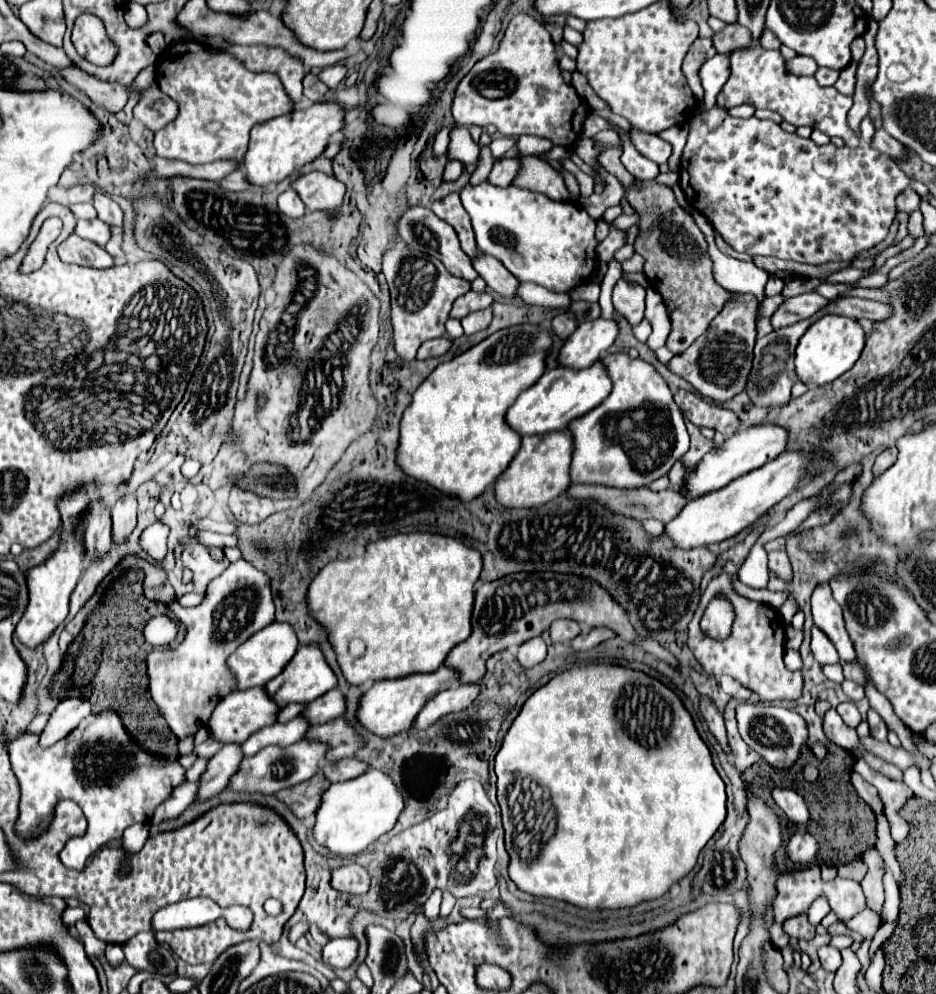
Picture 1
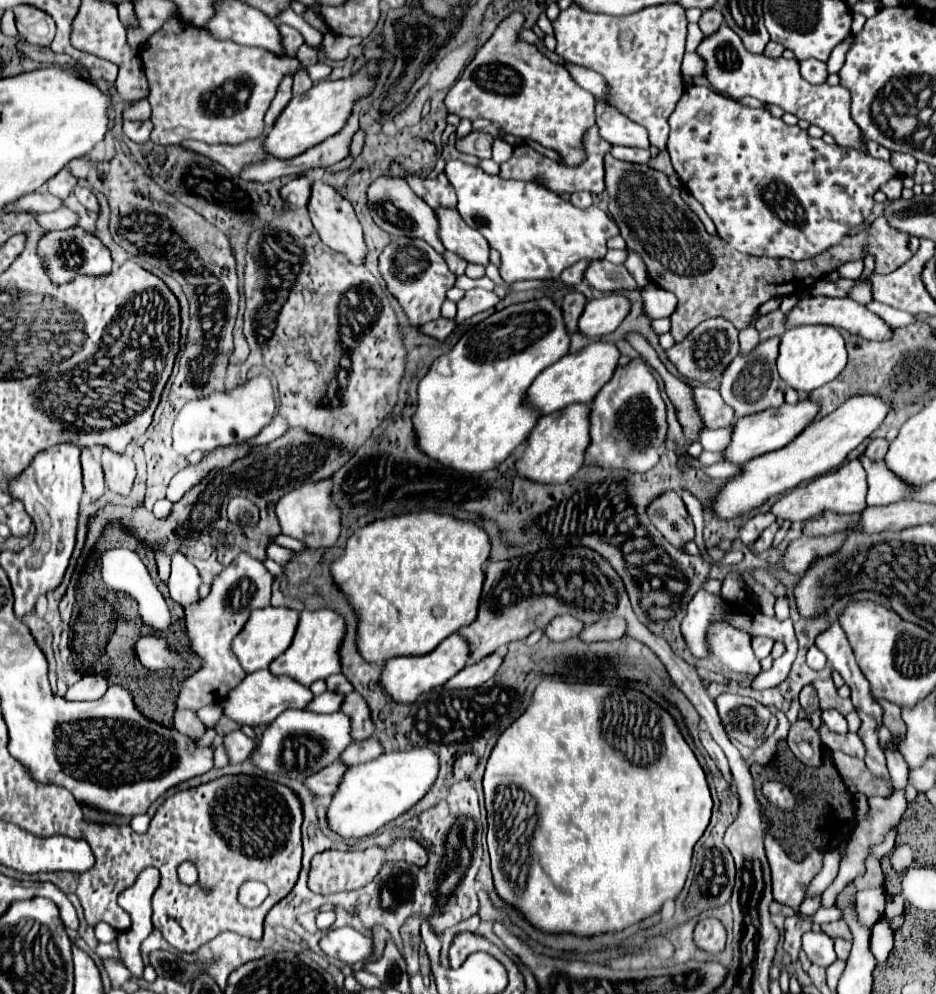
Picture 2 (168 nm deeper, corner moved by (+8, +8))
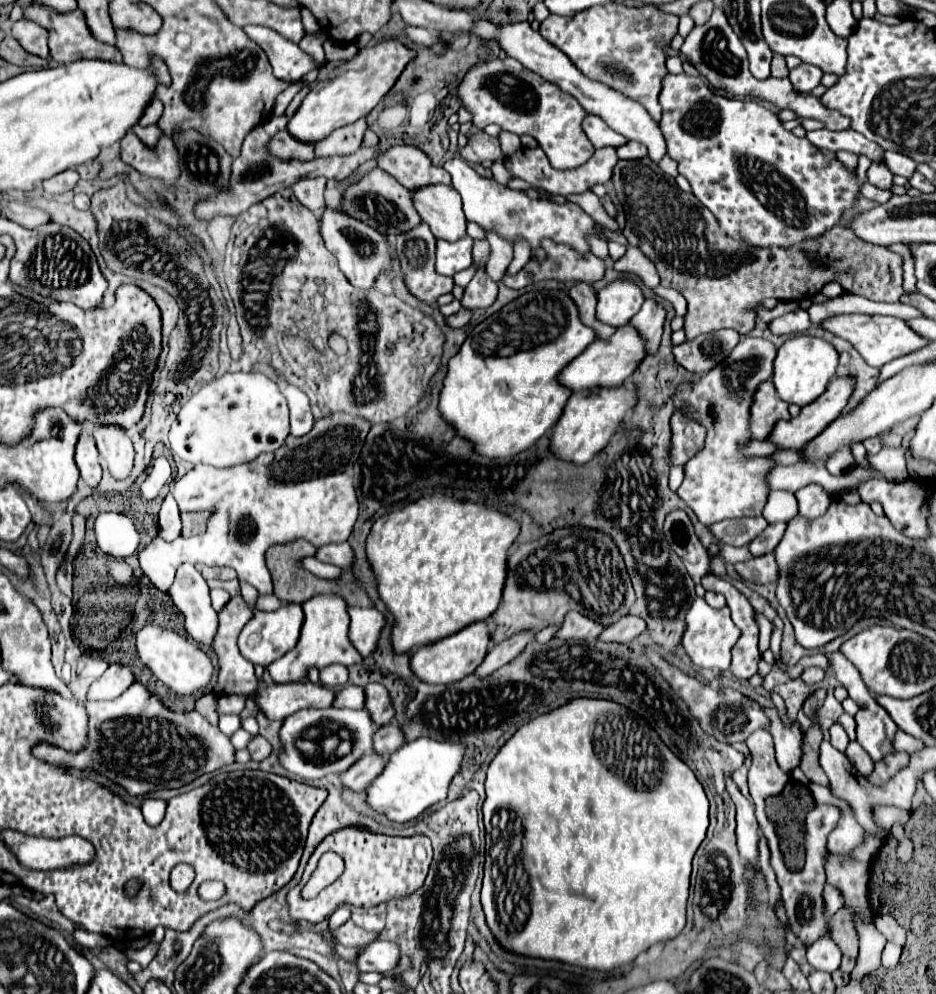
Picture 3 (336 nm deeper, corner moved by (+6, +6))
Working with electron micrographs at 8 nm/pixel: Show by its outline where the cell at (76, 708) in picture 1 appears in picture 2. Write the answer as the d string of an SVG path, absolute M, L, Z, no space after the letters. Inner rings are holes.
M103 673L85 675L81 681L71 685L63 697L69 701L95 701L95 699L101 699L105 695L107 687L109 685L107 685Z

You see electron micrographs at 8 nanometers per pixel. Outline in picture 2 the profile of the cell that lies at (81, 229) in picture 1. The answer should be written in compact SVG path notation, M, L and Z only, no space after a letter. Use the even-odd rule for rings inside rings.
M61 207L57 211L51 213L39 213L37 221L47 229L47 231L55 231L55 229L69 229L75 227L79 221L79 215L67 207Z

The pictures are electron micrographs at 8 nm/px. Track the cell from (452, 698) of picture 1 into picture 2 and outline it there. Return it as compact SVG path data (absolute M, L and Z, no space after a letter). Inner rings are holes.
M503 649L495 651L493 655L485 657L479 663L471 663L471 665L463 667L455 677L451 677L443 685L443 689L473 689L473 687L479 687L481 683L485 683L487 679L491 679L495 675L501 661L503 661Z

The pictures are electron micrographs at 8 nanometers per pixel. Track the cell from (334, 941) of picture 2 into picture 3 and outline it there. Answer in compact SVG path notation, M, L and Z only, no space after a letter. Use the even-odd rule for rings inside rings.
M375 939L357 957L357 967L359 967L359 971L387 973L399 965L399 959L401 959L399 945L395 945L393 941Z

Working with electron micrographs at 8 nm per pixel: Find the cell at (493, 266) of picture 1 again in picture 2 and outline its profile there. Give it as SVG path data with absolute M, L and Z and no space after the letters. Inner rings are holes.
M437 209L439 219L439 239L447 251L459 255L467 263L475 265L489 265L489 243L473 231L469 225L463 223L461 215L455 209Z

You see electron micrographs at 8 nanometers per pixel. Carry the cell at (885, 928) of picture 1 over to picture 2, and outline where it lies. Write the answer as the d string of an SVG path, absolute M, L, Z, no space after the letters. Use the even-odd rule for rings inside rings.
M885 895L885 917L887 919L895 919L897 915L903 915L903 905L905 905L905 899L901 895Z

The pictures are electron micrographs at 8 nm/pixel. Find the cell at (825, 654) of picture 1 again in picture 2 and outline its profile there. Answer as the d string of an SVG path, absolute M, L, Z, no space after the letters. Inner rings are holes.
M813 645L813 647L809 649L809 653L807 653L807 663L809 663L809 667L813 667L813 669L823 669L825 663L827 663L825 653L823 653L819 647Z

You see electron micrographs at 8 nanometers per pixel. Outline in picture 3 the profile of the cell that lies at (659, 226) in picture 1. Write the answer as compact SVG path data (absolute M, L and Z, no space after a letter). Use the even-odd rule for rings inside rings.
M649 157L637 161L619 161L613 169L613 185L623 211L627 213L623 235L627 237L629 245L641 249L657 265L663 287L679 289L689 303L683 327L687 339L695 339L697 335L719 331L725 327L735 329L739 335L745 335L755 325L755 313L751 309L763 299L775 297L781 301L801 301L817 295L827 283L833 281L837 281L845 293L861 295L871 301L899 303L899 297L903 295L903 257L891 253L881 245L861 241L851 229L845 229L841 225L835 225L835 229L829 229L827 233L823 233L823 237L815 237L815 241L791 245L791 249L759 249L743 241L731 241L731 237L727 237L727 233L719 229L719 221L715 221L715 215L711 215L709 209L701 201L697 201L693 193L681 191L675 179L663 173L659 165L653 163Z

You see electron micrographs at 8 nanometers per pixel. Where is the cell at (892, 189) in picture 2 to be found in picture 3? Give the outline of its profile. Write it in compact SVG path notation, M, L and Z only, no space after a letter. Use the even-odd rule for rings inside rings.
M871 163L869 171L867 171L867 181L875 187L889 189L893 185L893 173L887 169L885 163Z

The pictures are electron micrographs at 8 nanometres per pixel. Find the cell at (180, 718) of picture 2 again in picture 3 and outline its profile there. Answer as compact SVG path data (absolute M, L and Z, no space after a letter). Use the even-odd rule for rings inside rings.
M207 693L207 695L203 695L201 699L197 699L195 709L197 709L203 717L207 717L213 725L217 725L217 697L215 697L215 693Z

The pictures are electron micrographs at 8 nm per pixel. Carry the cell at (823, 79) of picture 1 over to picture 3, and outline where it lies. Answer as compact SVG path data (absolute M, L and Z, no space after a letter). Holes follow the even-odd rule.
M801 63L799 67L789 71L791 85L795 85L795 89L799 89L801 93L815 89L821 83L821 77L823 77L821 69L817 69L815 65L809 65L809 63Z

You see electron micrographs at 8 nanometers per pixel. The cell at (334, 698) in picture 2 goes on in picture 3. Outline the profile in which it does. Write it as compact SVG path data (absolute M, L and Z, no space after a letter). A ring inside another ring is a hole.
M351 685L343 691L337 693L337 703L333 707L351 707L351 709L363 709L363 701L365 701L365 693L363 687Z

